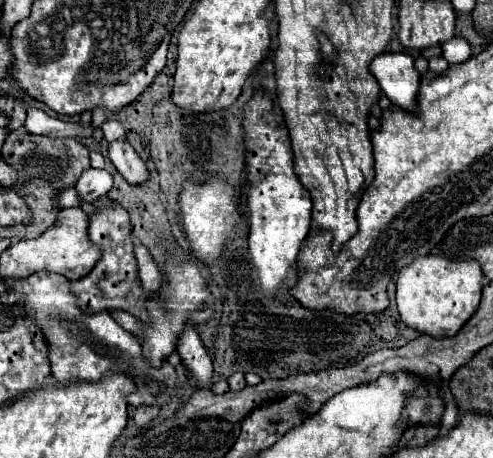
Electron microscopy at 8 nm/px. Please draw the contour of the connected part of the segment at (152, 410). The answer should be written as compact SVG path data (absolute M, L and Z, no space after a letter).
M138 405L134 409L134 423L138 427L146 427L156 415L158 415L158 409L160 407L152 407L152 405Z

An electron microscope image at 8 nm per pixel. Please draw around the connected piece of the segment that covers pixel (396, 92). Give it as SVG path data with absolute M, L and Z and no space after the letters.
M382 53L382 57L374 57L374 65L370 65L370 73L374 73L374 77L378 77L382 91L388 95L388 99L392 99L394 105L400 105L402 109L416 107L420 73L414 69L414 59L410 55L406 55L406 53Z

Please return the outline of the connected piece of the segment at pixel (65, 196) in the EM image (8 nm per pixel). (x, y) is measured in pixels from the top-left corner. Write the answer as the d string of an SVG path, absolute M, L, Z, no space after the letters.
M70 187L70 189L62 191L62 193L58 193L56 203L58 203L58 207L78 207L80 205L80 199L78 199L74 187Z

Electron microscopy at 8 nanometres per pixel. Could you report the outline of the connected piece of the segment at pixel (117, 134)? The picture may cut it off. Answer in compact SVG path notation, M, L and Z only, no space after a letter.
M106 121L106 123L102 125L102 131L104 131L104 139L106 139L108 143L112 143L112 141L116 141L116 139L124 139L124 127L122 127L122 123L118 123L118 121Z

